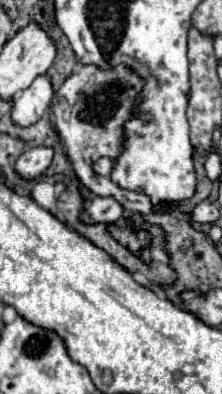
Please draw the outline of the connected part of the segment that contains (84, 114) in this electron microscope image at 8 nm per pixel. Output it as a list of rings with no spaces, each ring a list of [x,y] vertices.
[[[79,65],[73,71],[75,77],[85,77],[81,79],[81,93],[77,101],[69,109],[69,101],[63,97],[53,99],[53,113],[55,113],[55,127],[59,137],[65,143],[67,155],[71,159],[71,167],[75,169],[79,181],[89,187],[93,194],[98,196],[115,197],[125,209],[147,215],[153,213],[153,203],[145,193],[133,193],[133,191],[123,191],[119,189],[109,177],[97,175],[93,171],[93,161],[99,157],[107,155],[111,159],[117,159],[121,155],[125,135],[123,135],[123,123],[133,117],[133,111],[137,109],[139,95],[143,91],[145,81],[127,65],[117,65],[117,69],[97,69],[95,65]]]

